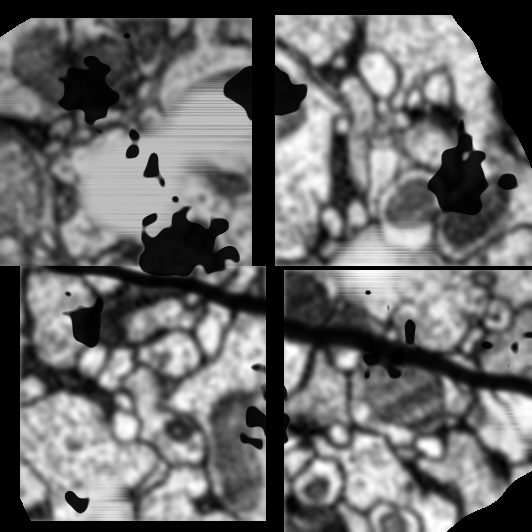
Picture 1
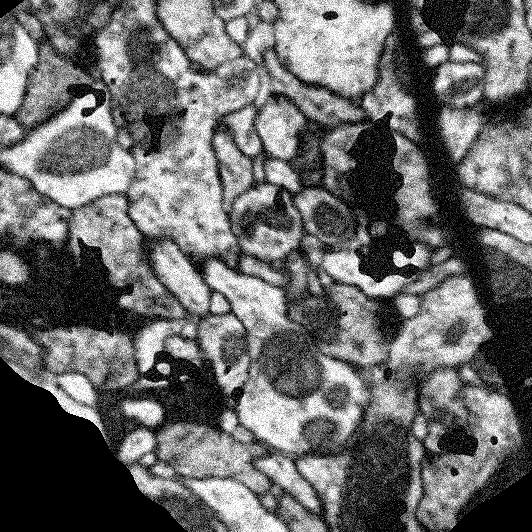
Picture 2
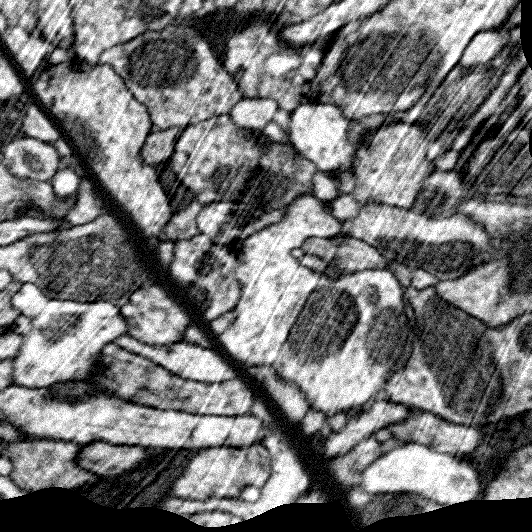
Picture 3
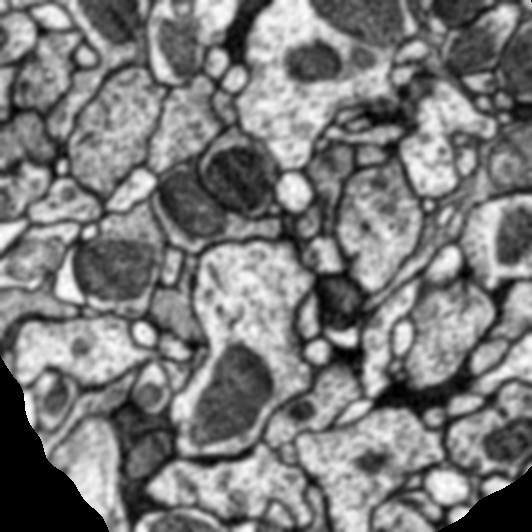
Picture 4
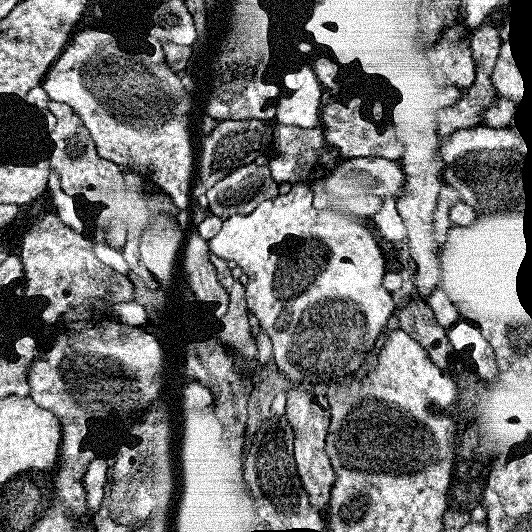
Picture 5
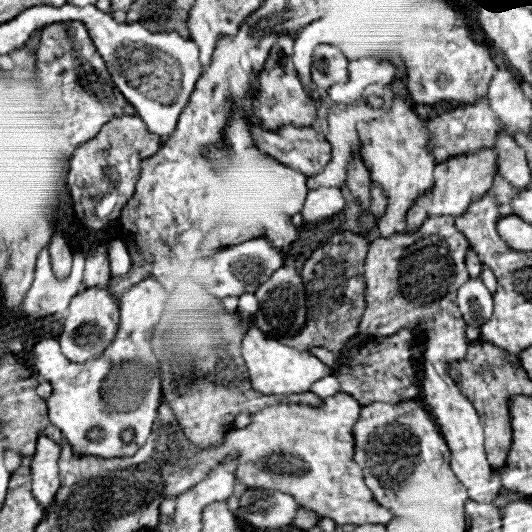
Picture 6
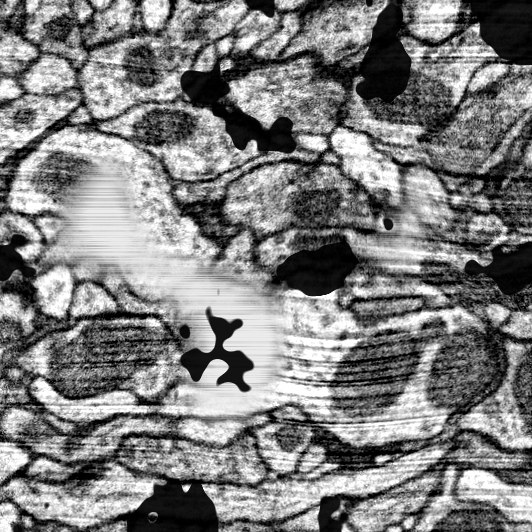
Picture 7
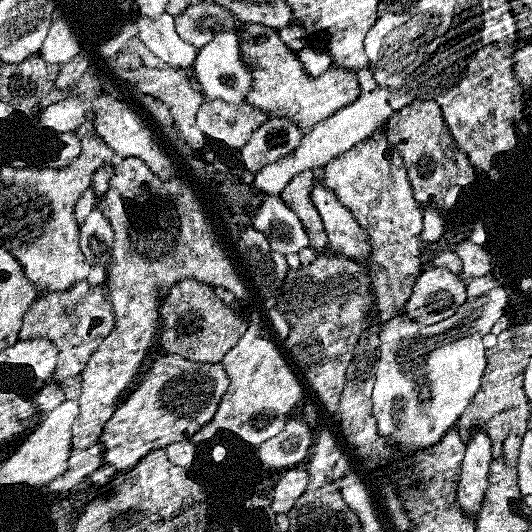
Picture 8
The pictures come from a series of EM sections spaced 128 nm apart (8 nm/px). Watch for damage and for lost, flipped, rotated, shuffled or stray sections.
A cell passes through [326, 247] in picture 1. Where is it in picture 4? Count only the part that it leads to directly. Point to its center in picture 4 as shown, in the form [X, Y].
[221, 102]

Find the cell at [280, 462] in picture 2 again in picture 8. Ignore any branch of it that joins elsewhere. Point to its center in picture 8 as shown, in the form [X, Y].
[472, 486]

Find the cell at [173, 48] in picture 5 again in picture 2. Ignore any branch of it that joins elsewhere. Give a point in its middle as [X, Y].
[269, 11]

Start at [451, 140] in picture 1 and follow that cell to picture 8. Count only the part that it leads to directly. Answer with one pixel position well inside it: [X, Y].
[500, 398]

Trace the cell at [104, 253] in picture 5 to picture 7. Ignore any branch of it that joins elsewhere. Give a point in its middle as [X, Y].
[313, 142]

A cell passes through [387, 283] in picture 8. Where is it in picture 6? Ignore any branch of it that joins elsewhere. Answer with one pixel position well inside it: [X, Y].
[178, 197]

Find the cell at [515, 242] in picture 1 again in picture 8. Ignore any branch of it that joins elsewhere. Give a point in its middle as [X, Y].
[527, 62]

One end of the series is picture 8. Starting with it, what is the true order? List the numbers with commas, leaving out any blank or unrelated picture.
8, 6, 2, 3, 7, 5, 4, 1

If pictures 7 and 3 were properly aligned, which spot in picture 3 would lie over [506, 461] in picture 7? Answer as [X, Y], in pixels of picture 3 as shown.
[430, 442]

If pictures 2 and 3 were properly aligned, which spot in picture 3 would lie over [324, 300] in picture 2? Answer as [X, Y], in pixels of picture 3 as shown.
[301, 262]

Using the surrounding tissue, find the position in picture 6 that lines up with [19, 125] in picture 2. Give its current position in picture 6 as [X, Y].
[130, 17]

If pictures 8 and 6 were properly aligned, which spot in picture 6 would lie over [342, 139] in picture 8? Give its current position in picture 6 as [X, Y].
[202, 164]

